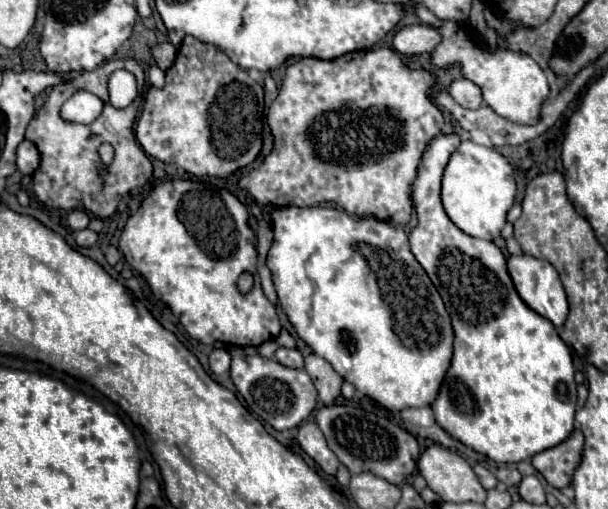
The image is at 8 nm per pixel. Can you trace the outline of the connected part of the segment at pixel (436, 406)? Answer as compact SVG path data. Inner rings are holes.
M455 133L437 135L425 151L417 181L413 183L413 205L419 223L409 235L411 253L441 293L455 331L453 361L431 409L437 423L463 445L497 463L519 463L563 443L573 431L577 403L573 353L561 341L553 323L523 303L509 277L505 253L493 241L475 239L463 233L447 217L441 205L441 177L451 153L459 147L459 141L461 139Z

